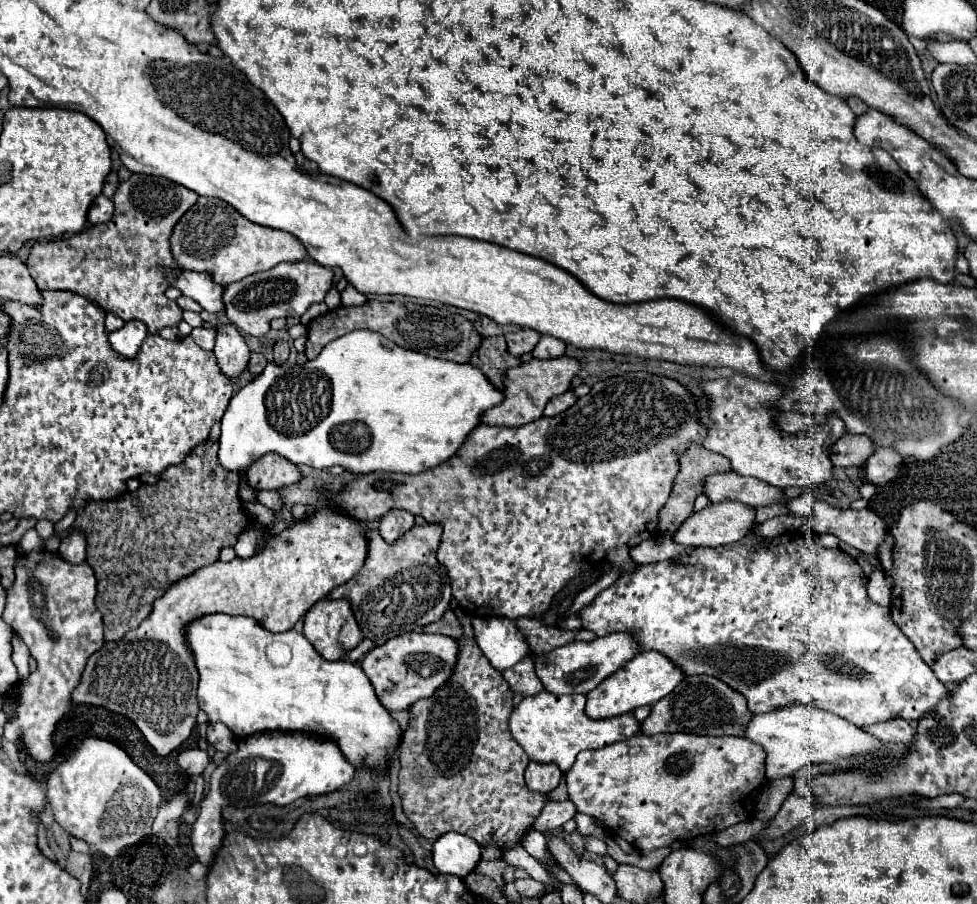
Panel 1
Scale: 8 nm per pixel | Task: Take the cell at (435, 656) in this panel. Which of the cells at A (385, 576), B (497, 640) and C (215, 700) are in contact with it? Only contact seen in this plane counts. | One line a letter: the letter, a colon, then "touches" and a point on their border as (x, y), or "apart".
A: touches (399, 634)
B: apart
C: touches (373, 688)

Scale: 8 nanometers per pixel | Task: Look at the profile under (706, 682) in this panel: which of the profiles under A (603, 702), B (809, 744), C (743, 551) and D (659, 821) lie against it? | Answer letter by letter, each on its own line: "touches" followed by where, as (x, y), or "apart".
A: touches (671, 690)
B: touches (746, 725)
C: touches (727, 685)
D: touches (692, 733)

